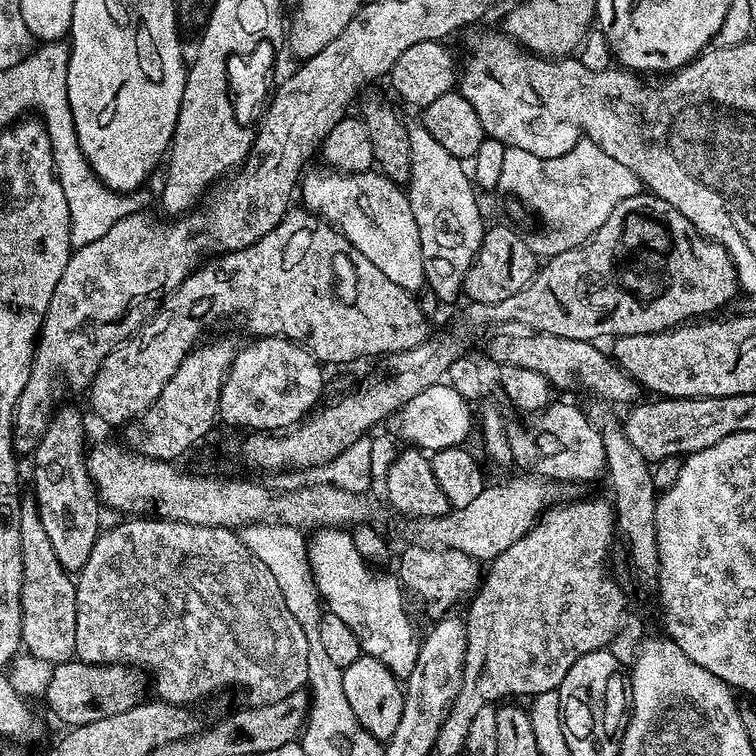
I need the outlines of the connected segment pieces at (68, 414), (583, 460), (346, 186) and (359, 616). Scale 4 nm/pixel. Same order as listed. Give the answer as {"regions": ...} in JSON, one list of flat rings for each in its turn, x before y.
{"regions":[[[60,406,53,411,38,446,30,454,30,460,32,484,36,487,34,499,42,527,50,538,58,562,69,574,77,574,85,566,86,558,90,558,90,550,94,550,94,542,102,531,102,505,88,473,84,420,78,409]],[[549,403,548,407,535,413,531,417,528,428,512,428,508,433,510,450,512,451,512,464,521,473,531,474,543,478,545,481,552,480,592,480,595,476,603,477,607,462,606,450,603,449,602,435,589,422,583,407,576,404]],[[311,170,303,173,302,179,298,184,298,196,302,201,303,207,309,212,315,212,320,219,327,224,332,225,336,231,341,232,346,239,358,249,365,258,370,258,370,262,374,262,374,266,378,266,378,270,382,270,382,274,386,274,386,278,390,278,390,282,395,282,397,286,402,286,402,290,416,294,419,288,425,287,424,263,422,262,422,241,418,239,418,222,414,222,414,210,410,210,410,202,408,201,407,191,401,185,395,184,391,178,381,174,376,170,366,172,337,172,335,170,323,170,324,172,311,172]],[[329,526,327,528,317,528,311,533,310,539,307,541,308,546,308,565,312,571,312,580,316,584,317,593,326,605,327,611,333,612,338,618,342,618,342,622,346,622,346,626,350,626,350,630,354,630,354,634,360,643,361,653,365,656,373,656,378,658,378,662,382,662,397,678,407,678,410,670,414,670,414,662,418,658,418,650,420,649,420,640,418,636,412,633,412,620,408,617,408,612,404,609,404,600,406,601,406,594,402,589,402,585,395,575,392,576,388,572,380,572,384,570,377,570,375,567,369,565,367,560,362,558,362,554,358,554,358,550,354,550,354,542,352,541,351,531,345,530,340,526]]]}

